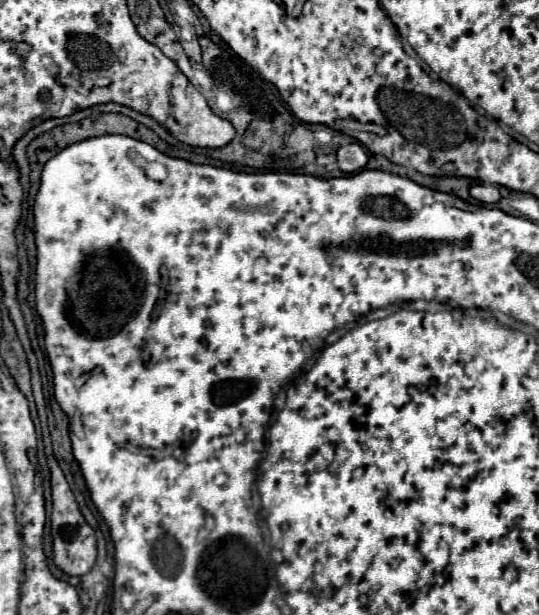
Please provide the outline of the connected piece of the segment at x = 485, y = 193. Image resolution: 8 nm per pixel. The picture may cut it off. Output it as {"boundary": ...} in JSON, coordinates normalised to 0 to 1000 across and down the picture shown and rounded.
{"boundary":[[[878,299],[870,306],[870,315],[889,325],[889,328],[900,328],[900,332],[915,332],[922,328],[929,319],[926,319],[926,306],[922,302],[911,302],[911,299]]]}

